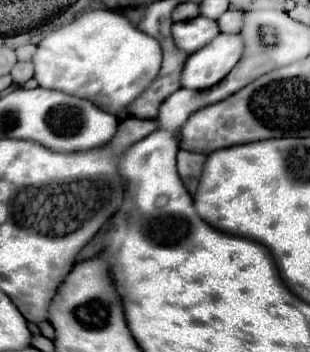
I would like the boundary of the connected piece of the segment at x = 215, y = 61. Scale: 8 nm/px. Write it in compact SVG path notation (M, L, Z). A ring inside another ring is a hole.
M219 33L209 45L189 55L181 85L187 89L209 89L219 83L239 61L243 53L241 35Z

